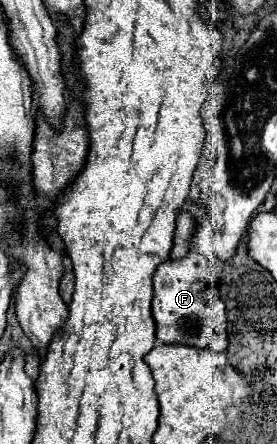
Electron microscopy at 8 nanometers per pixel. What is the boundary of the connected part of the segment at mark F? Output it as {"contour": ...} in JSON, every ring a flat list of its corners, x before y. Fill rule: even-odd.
{"contour":[[188,252,180,260,166,260,154,274,152,314,156,322,156,338,164,344,184,344,226,352,228,320,220,292,212,284,210,262,200,252]]}

